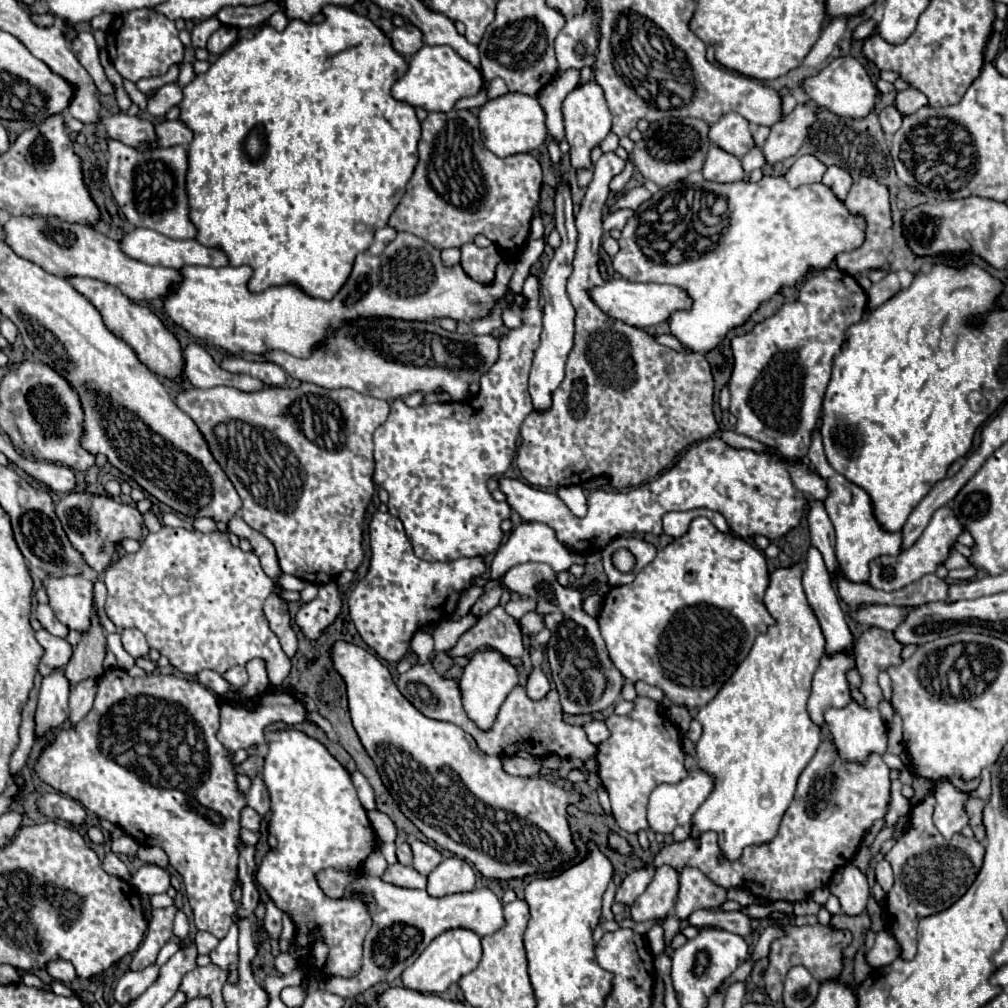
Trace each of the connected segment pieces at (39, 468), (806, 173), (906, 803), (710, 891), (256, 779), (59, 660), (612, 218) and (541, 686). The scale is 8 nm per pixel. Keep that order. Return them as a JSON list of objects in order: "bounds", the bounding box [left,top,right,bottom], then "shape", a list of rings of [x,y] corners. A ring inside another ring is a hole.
[{"bounds":[6,450,76,492],"shape":[[[8,450],[6,456],[10,460],[14,460],[16,466],[22,468],[26,474],[36,478],[44,486],[48,486],[52,492],[72,492],[76,488],[74,472],[70,468],[66,468],[66,466],[58,466],[58,464],[44,462],[44,460],[28,460],[28,458],[18,456],[12,450]]]},{"bounds":[786,156,826,188],"shape":[[[800,156],[790,170],[786,172],[786,180],[790,182],[792,188],[802,186],[802,184],[814,184],[820,182],[826,172],[826,166],[816,158],[816,156]]]},{"bounds":[886,779,910,824],"shape":[[[899,779],[891,782],[891,804],[888,814],[886,814],[886,824],[894,824],[900,816],[908,814],[908,810],[910,810],[910,800],[901,794],[902,786]]]},{"bounds":[662,868,726,944],"shape":[[[684,868],[680,872],[680,894],[674,910],[662,922],[666,930],[666,944],[680,930],[680,922],[700,908],[718,908],[726,900],[726,890],[714,886],[700,870]]]},{"bounds":[246,774,270,834],"shape":[[[260,774],[252,776],[252,786],[250,786],[246,798],[248,798],[248,806],[254,808],[258,814],[262,814],[263,816],[259,829],[259,832],[263,834],[267,830],[265,816],[270,812],[270,794],[266,792],[266,786],[264,786],[264,780],[262,780]]]},{"bounds":[36,628,72,674],"shape":[[[44,628],[36,632],[36,640],[44,648],[44,656],[42,656],[40,666],[38,666],[40,674],[50,674],[54,670],[62,670],[70,662],[72,646],[66,640],[52,636]]]},{"bounds":[604,208,634,232],"shape":[[[622,208],[622,210],[616,210],[616,212],[612,212],[606,220],[604,220],[604,230],[608,232],[608,230],[612,230],[612,228],[618,228],[618,230],[622,230],[624,226],[626,226],[626,222],[628,222],[628,218],[634,214],[634,210],[630,210],[630,208]]]},{"bounds":[526,648,550,700],"shape":[[[536,648],[536,650],[532,652],[532,672],[530,672],[530,676],[528,676],[528,684],[526,684],[528,696],[534,698],[534,700],[546,696],[546,692],[550,690],[550,682],[548,682],[546,674],[540,670],[542,650],[544,650],[544,648]]]}]

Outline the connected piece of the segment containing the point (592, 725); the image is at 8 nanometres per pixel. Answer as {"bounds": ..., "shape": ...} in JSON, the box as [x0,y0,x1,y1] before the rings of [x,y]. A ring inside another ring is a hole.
{"bounds":[584,720,610,746],"shape":[[[596,720],[584,724],[584,732],[586,732],[588,740],[590,740],[592,744],[596,744],[596,746],[602,744],[604,740],[608,740],[608,736],[610,736],[606,724],[604,724],[604,722],[596,722]]]}

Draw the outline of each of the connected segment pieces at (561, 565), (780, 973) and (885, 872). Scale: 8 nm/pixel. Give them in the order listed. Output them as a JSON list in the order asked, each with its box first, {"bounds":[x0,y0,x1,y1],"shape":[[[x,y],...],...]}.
[{"bounds":[476,522,582,584],"shape":[[[522,522],[518,528],[514,528],[514,532],[510,534],[508,542],[502,544],[496,551],[495,557],[490,567],[489,578],[478,578],[476,584],[486,584],[488,580],[498,579],[514,564],[520,562],[544,562],[548,566],[552,566],[556,572],[568,570],[570,564],[574,562],[582,562],[580,556],[570,556],[566,548],[562,548],[562,544],[558,544],[558,538],[554,536],[554,528],[550,528],[548,524],[538,524],[538,522]]]},{"bounds":[764,924,852,1002],"shape":[[[788,924],[784,926],[786,936],[778,938],[772,942],[770,946],[770,964],[766,968],[764,980],[766,980],[766,994],[770,996],[772,1002],[780,1002],[782,1000],[782,982],[786,978],[786,972],[792,966],[806,966],[810,970],[810,974],[818,980],[824,982],[828,978],[836,978],[842,972],[842,950],[852,942],[852,934],[846,930],[834,930],[830,926],[794,926]]]},{"bounds":[874,860,892,892],"shape":[[[880,860],[876,864],[874,872],[876,872],[876,882],[882,886],[882,890],[890,892],[890,888],[892,888],[892,868],[890,868],[890,864],[886,860]]]}]

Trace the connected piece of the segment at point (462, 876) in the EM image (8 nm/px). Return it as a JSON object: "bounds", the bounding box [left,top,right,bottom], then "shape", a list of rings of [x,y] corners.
{"bounds":[426,858,474,896],"shape":[[[446,858],[444,862],[440,862],[432,874],[428,876],[428,886],[426,892],[430,892],[430,896],[448,896],[454,892],[470,892],[474,890],[474,870],[472,866],[462,860],[462,858]]]}

